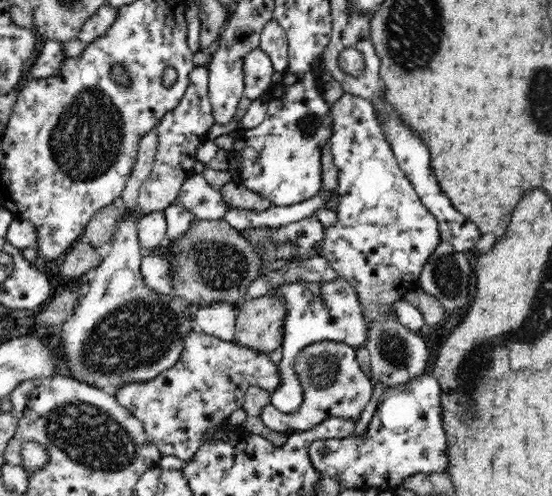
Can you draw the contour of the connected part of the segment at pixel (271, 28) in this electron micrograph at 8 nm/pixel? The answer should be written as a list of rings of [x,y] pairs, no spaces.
[[[273,19],[264,25],[260,33],[260,47],[270,58],[275,71],[287,69],[289,46],[283,26]]]

